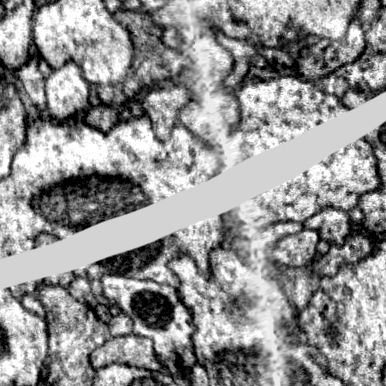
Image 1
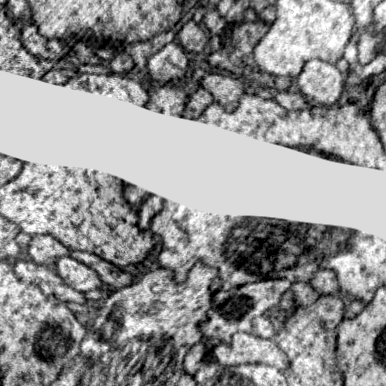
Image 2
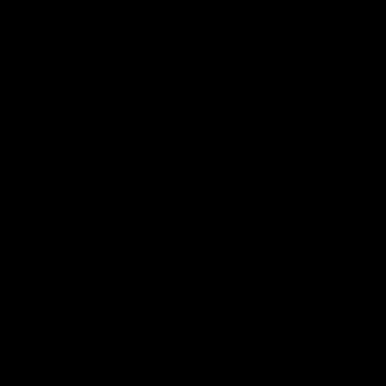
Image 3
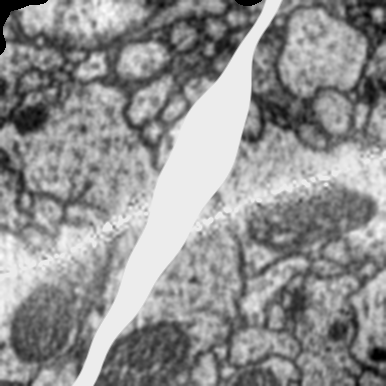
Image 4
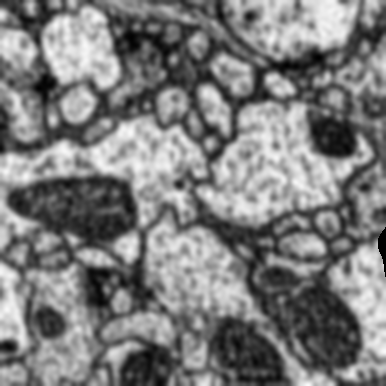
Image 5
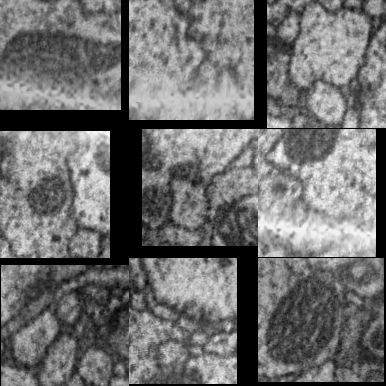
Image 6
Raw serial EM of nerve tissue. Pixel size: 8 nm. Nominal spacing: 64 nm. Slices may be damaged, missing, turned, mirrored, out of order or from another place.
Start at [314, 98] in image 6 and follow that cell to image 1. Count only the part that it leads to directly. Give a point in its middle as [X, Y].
[67, 91]

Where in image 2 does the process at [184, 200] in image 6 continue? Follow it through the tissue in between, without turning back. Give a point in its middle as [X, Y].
[186, 384]

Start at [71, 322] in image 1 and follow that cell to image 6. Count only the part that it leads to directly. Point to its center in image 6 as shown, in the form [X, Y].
[32, 202]

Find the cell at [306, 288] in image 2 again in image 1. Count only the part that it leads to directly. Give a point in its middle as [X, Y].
[81, 288]

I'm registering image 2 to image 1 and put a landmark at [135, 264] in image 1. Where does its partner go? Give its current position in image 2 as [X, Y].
[249, 269]

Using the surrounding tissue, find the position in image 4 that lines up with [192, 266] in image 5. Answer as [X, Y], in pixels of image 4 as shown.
[199, 276]

